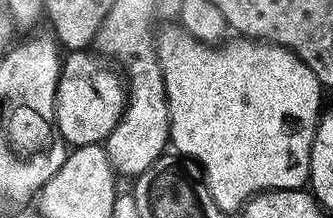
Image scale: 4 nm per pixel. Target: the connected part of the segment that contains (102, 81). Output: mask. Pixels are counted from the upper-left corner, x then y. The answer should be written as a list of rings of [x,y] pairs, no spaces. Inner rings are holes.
[[[87,50],[67,52],[56,85],[54,127],[59,138],[73,148],[101,144],[116,127],[126,106],[125,80],[111,66],[103,67],[95,54],[88,54],[92,53]]]

